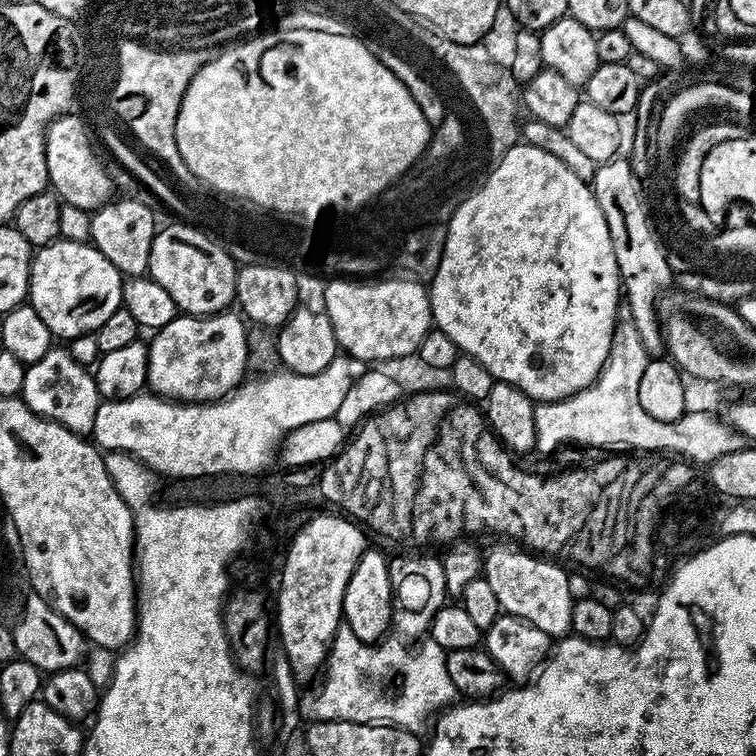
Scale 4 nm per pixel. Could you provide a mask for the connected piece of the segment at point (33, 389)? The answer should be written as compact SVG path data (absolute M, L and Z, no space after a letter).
M54 346L46 355L38 358L38 362L27 365L26 378L20 396L24 404L30 406L30 410L34 414L58 422L62 426L66 426L66 430L77 432L79 436L83 437L87 437L92 432L94 418L98 414L98 406L102 403L95 375L85 365L79 364L68 352L67 347L64 346L61 346L61 348L60 346Z

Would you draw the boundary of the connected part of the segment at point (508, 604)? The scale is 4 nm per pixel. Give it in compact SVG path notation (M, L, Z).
M496 548L482 560L482 575L494 589L501 609L507 615L532 624L551 638L569 635L573 598L567 586L568 572L551 559L516 548Z

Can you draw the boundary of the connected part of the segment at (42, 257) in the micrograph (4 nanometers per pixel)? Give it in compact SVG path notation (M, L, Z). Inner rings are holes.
M58 239L33 251L27 303L38 310L38 318L46 322L53 337L65 336L70 342L76 336L95 334L122 307L123 285L122 273L91 243Z

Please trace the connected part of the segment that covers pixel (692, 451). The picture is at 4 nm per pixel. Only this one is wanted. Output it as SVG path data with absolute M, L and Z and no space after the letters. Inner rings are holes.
M624 318L617 323L612 353L604 364L600 377L578 394L564 400L550 400L536 404L534 430L536 431L535 451L552 452L563 444L589 444L592 448L608 450L635 450L640 454L664 454L677 452L677 457L688 462L707 466L722 454L737 452L745 447L746 441L723 419L708 412L685 411L684 415L662 422L650 418L638 402L638 382L642 382L642 370L646 370L650 353L638 338L638 330L631 319Z

